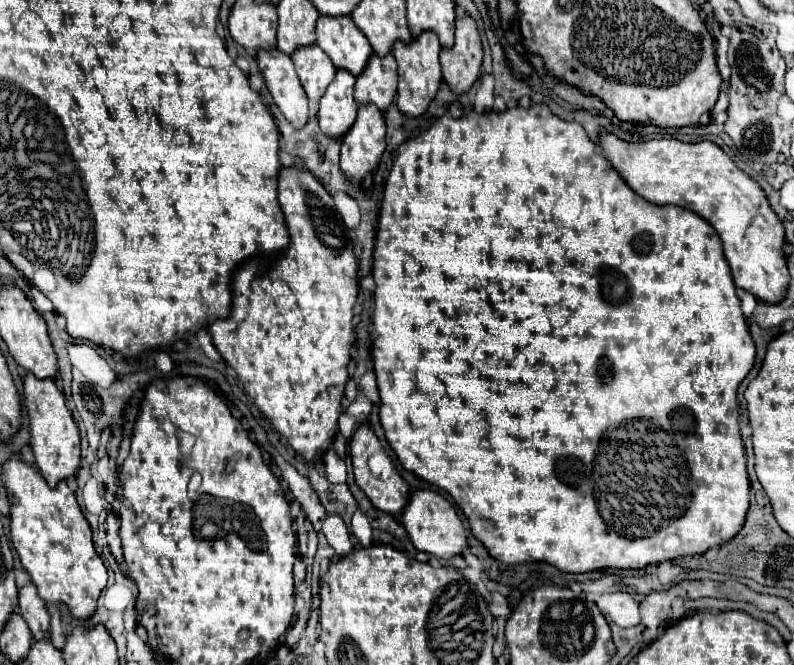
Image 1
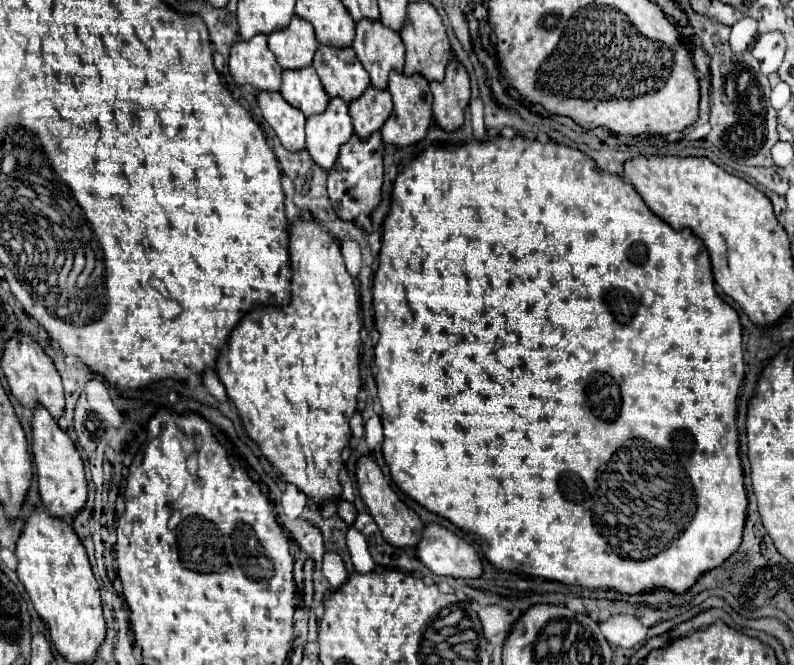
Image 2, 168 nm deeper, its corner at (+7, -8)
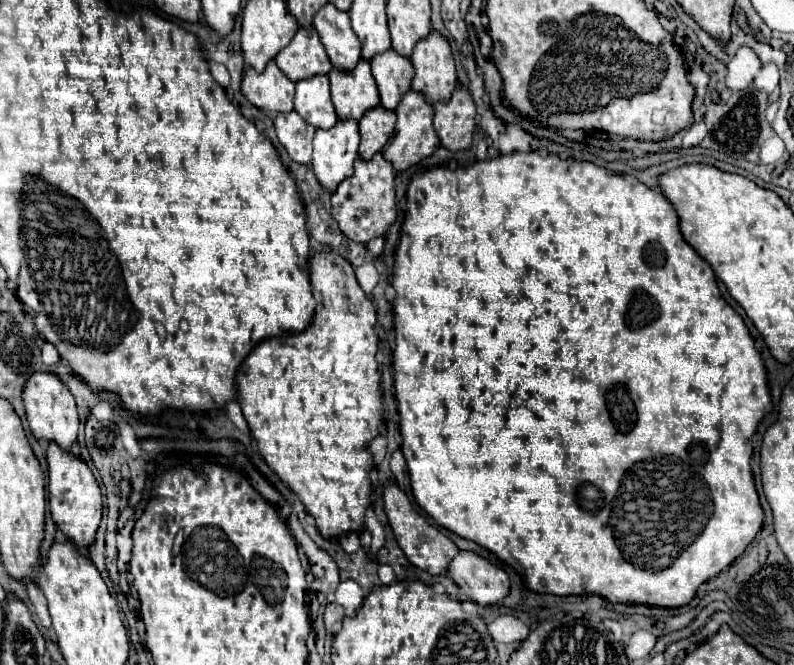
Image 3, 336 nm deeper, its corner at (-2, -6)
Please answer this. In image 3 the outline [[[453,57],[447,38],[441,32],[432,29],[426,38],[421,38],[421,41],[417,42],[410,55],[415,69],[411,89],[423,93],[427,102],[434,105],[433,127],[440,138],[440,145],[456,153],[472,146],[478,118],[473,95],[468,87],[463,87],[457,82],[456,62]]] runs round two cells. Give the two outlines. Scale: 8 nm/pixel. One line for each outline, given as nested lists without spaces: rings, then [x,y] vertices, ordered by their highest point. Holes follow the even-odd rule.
[[[431,29],[426,38],[421,38],[421,41],[417,42],[410,55],[415,69],[411,89],[423,93],[431,105],[435,105],[437,101],[448,100],[454,88],[459,85],[455,70],[456,62],[453,57],[454,54],[447,38],[441,32]]]
[[[456,86],[448,100],[434,105],[433,127],[445,149],[456,153],[470,148],[477,126],[476,105],[468,87]]]

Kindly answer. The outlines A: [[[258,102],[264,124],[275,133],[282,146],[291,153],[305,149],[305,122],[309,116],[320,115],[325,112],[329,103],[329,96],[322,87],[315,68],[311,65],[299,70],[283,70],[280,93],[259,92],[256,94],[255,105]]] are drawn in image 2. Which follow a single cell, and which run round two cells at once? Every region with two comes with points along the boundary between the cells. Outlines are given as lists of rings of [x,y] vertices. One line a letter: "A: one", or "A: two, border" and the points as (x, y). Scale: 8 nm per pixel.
A: two, border (280, 92), (292, 105), (306, 118)

